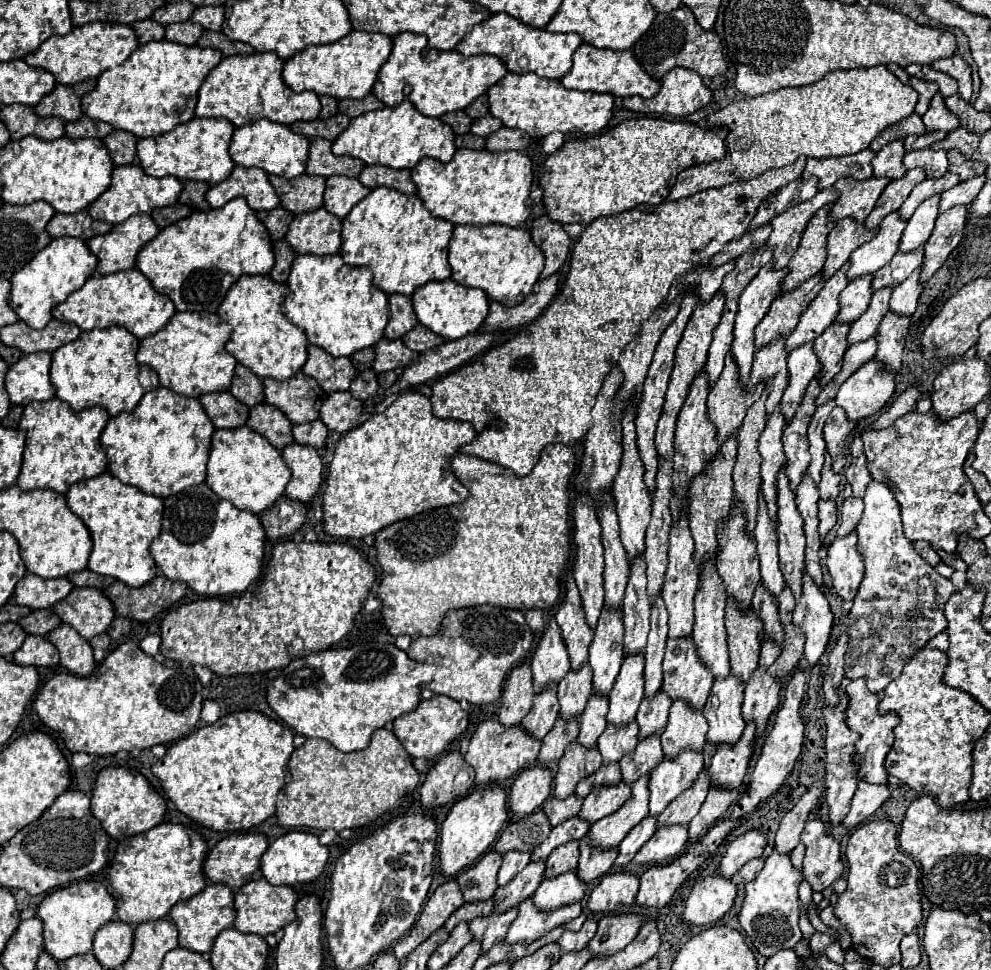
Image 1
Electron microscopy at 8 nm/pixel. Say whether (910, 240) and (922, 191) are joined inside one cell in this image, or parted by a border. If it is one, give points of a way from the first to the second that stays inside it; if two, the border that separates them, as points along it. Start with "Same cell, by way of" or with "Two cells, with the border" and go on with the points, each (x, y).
Two cells, with the border (906, 220), (908, 220), (914, 214), (914, 211), (916, 211), (916, 209), (924, 201), (926, 201), (926, 199), (929, 199), (934, 195), (940, 194)

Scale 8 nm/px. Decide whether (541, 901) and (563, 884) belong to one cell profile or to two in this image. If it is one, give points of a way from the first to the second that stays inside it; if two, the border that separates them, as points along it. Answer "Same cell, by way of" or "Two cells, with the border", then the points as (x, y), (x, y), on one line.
Same cell, by way of (552, 893)

